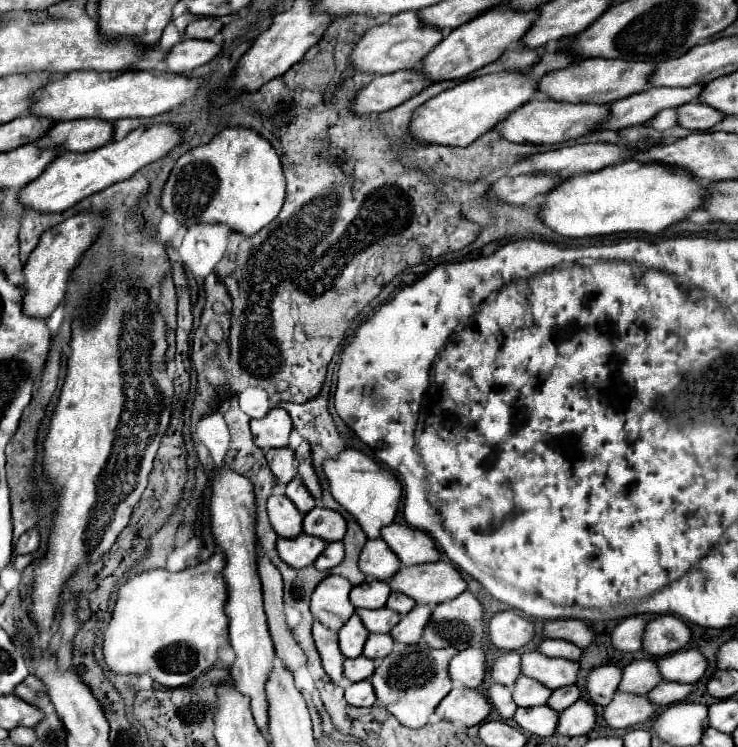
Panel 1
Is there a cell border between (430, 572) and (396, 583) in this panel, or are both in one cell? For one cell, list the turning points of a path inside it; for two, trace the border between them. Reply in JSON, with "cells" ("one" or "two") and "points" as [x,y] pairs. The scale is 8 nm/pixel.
{"cells":"one","points":[[420,582]]}

